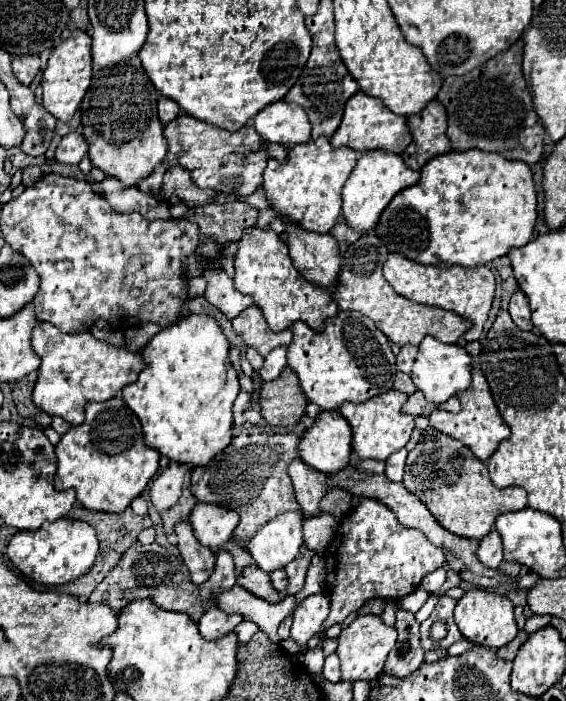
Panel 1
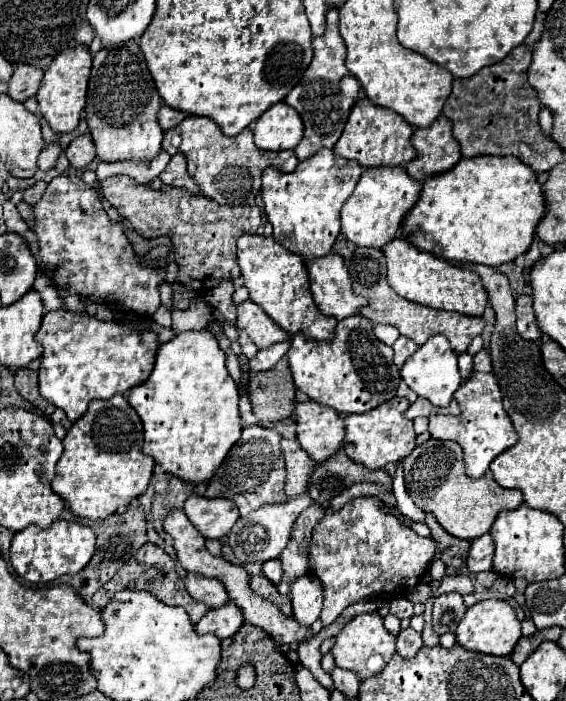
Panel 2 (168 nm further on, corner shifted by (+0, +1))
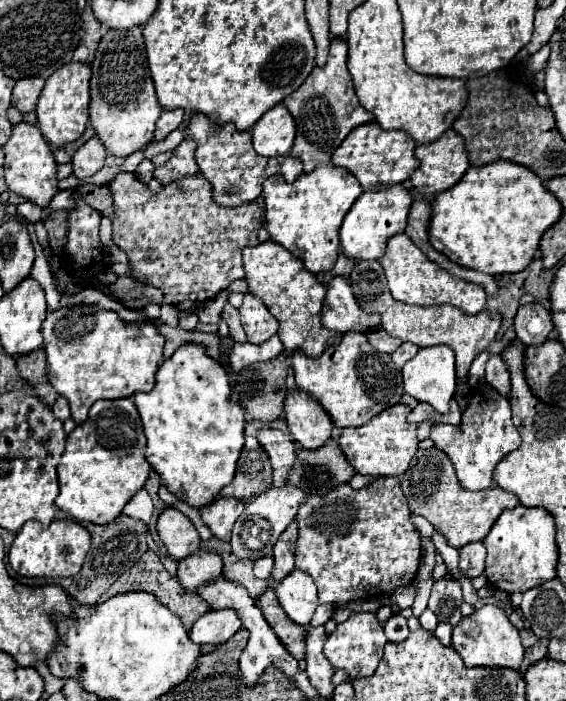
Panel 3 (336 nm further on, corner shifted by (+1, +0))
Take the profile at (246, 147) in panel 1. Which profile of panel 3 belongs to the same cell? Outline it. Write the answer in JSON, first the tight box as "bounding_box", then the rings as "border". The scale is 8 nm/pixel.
{"bounding_box":[186,113,302,207],"border":[[[196,113],[188,119],[186,141],[196,141],[196,163],[202,173],[212,185],[212,197],[216,203],[224,207],[238,207],[244,203],[252,203],[260,191],[262,183],[270,175],[282,175],[286,181],[294,181],[302,173],[302,165],[296,157],[280,155],[280,157],[262,157],[252,147],[252,135],[248,131],[238,131],[234,125],[224,125],[220,133],[212,133],[212,125],[208,117]]]}

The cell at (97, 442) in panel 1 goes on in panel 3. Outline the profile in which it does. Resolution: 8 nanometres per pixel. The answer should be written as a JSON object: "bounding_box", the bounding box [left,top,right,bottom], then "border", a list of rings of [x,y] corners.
{"bounding_box":[56,397,150,525],"border":[[[130,397],[96,401],[88,419],[66,437],[66,451],[58,465],[60,495],[56,507],[76,521],[106,525],[114,521],[122,507],[144,487],[150,463],[144,457],[146,437],[136,405]]]}

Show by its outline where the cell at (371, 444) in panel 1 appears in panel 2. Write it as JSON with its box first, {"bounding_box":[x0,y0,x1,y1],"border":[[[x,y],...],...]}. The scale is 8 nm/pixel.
{"bounding_box":[345,398,415,468],"border":[[[393,398],[381,406],[377,406],[373,412],[365,414],[349,414],[345,416],[345,454],[365,468],[385,468],[389,462],[399,462],[407,458],[415,448],[415,430],[413,422],[403,416],[403,412],[409,408],[407,398]]]}

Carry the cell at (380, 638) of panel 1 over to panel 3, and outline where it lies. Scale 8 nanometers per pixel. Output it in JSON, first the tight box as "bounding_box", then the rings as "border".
{"bounding_box":[324,613,388,679],"border":[[[354,613],[344,623],[338,623],[336,631],[328,635],[324,645],[324,655],[334,669],[344,669],[350,675],[350,679],[370,677],[380,663],[386,643],[388,639],[384,635],[384,629],[374,613]]]}

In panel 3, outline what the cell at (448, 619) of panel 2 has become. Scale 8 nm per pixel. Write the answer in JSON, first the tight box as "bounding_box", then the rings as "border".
{"bounding_box":[428,579,462,627],"border":[[[440,579],[434,583],[428,607],[436,613],[440,623],[450,623],[452,627],[460,623],[462,619],[460,605],[462,605],[462,589],[454,579]]]}

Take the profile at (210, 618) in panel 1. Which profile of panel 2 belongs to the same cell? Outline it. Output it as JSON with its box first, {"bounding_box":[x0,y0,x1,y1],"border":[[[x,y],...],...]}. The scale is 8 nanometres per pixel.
{"bounding_box":[195,602,243,638],"border":[[[229,602],[225,604],[223,608],[213,608],[209,610],[197,624],[195,624],[195,630],[199,634],[215,634],[217,638],[231,638],[243,624],[243,616],[241,616],[241,610]]]}

